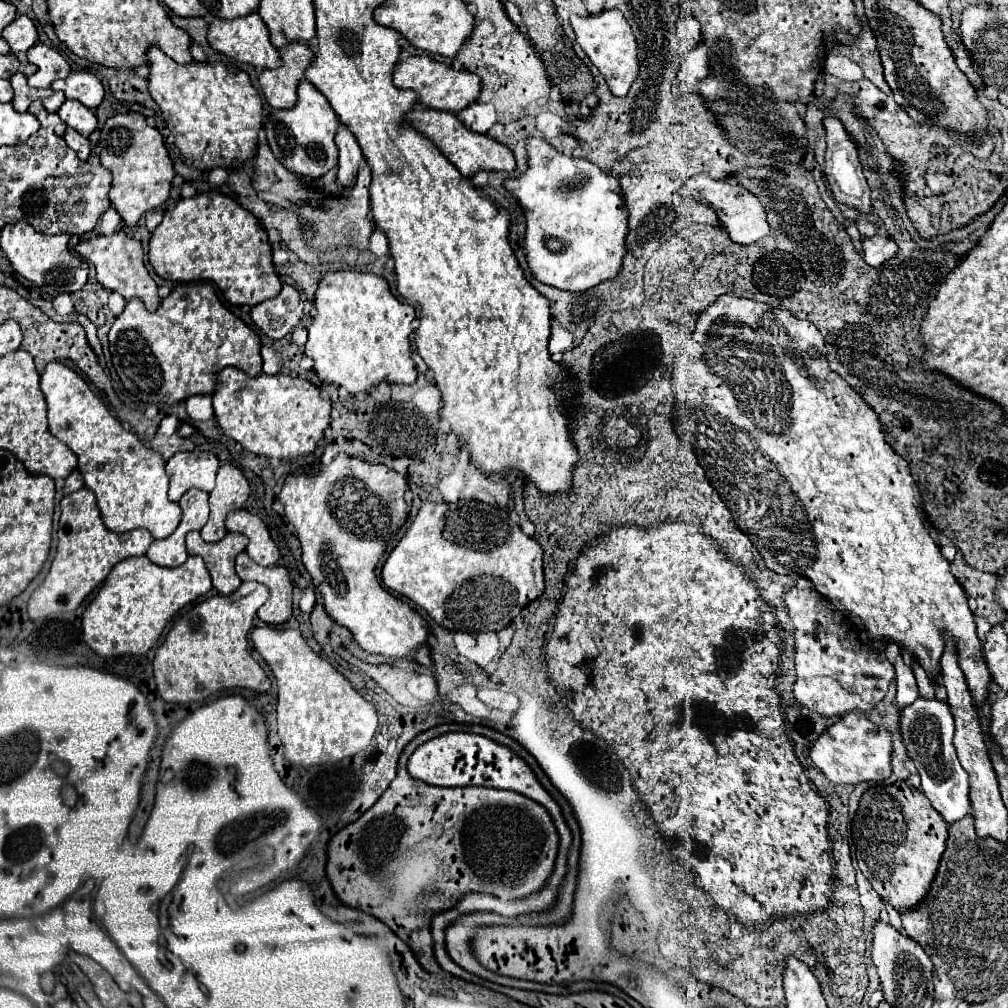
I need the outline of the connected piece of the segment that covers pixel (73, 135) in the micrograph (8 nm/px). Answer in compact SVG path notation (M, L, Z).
M66 127L64 141L68 143L68 147L70 147L70 149L74 149L74 151L76 151L76 155L78 155L80 159L84 159L84 161L86 161L86 159L90 157L90 141L88 141L84 135L76 133L72 127Z

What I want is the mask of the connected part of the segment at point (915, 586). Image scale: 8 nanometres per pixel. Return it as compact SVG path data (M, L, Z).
M730 293L720 295L712 307L702 311L696 321L696 331L690 337L690 349L686 353L680 353L676 357L674 365L674 393L676 393L676 407L678 411L672 411L672 425L674 431L682 441L686 441L696 457L700 467L706 471L706 477L710 485L720 493L720 497L726 501L724 505L732 513L732 519L738 523L738 527L748 535L748 539L754 543L754 547L760 551L764 563L768 569L786 575L786 573L798 573L802 577L808 577L816 591L822 593L826 599L832 603L840 603L846 607L846 611L860 619L864 629L870 633L872 639L892 639L900 643L904 649L908 649L926 669L926 673L936 679L940 673L940 657L944 651L944 635L954 637L958 645L958 659L960 659L960 669L968 681L968 687L972 691L972 697L982 709L984 701L988 699L990 693L990 671L984 663L984 653L982 653L982 643L976 637L976 623L974 617L970 615L968 599L964 589L958 585L956 577L950 571L948 559L940 553L940 547L934 543L930 533L926 531L922 519L924 519L924 509L920 505L920 491L914 485L914 479L908 469L908 461L904 461L884 439L884 429L882 423L876 415L876 411L864 403L864 397L858 395L838 373L834 373L828 367L826 361L826 345L820 335L820 331L806 319L796 319L790 315L790 311L784 309L774 309L768 307L766 303L744 299Z

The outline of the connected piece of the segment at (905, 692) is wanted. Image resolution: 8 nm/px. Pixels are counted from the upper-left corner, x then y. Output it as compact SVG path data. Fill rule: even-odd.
M898 655L896 657L896 663L894 663L894 669L896 669L896 703L898 707L906 707L908 703L916 701L920 697L918 693L918 685L916 685L916 679L914 679L914 673L910 669L910 665L904 663L904 657Z

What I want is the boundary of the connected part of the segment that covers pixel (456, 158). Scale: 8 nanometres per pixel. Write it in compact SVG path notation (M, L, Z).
M412 109L410 113L406 113L404 123L412 125L416 131L424 133L464 177L470 177L476 171L514 171L514 167L516 167L514 155L506 145L502 145L494 139L488 139L486 135L466 129L464 123L458 121L458 117L454 113L436 111L436 109Z

